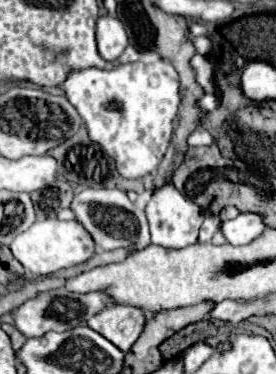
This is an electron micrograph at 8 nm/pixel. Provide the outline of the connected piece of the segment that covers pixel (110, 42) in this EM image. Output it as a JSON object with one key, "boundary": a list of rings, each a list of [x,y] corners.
{"boundary":[[[103,16],[97,20],[97,48],[103,60],[119,58],[127,44],[127,32],[119,18]]]}

